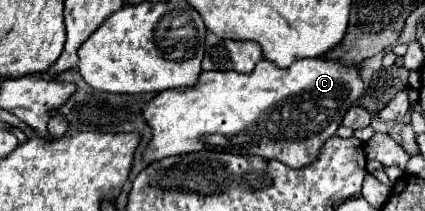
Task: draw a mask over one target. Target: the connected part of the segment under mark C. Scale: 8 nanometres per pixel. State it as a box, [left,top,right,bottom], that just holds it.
[143,57,363,169]

